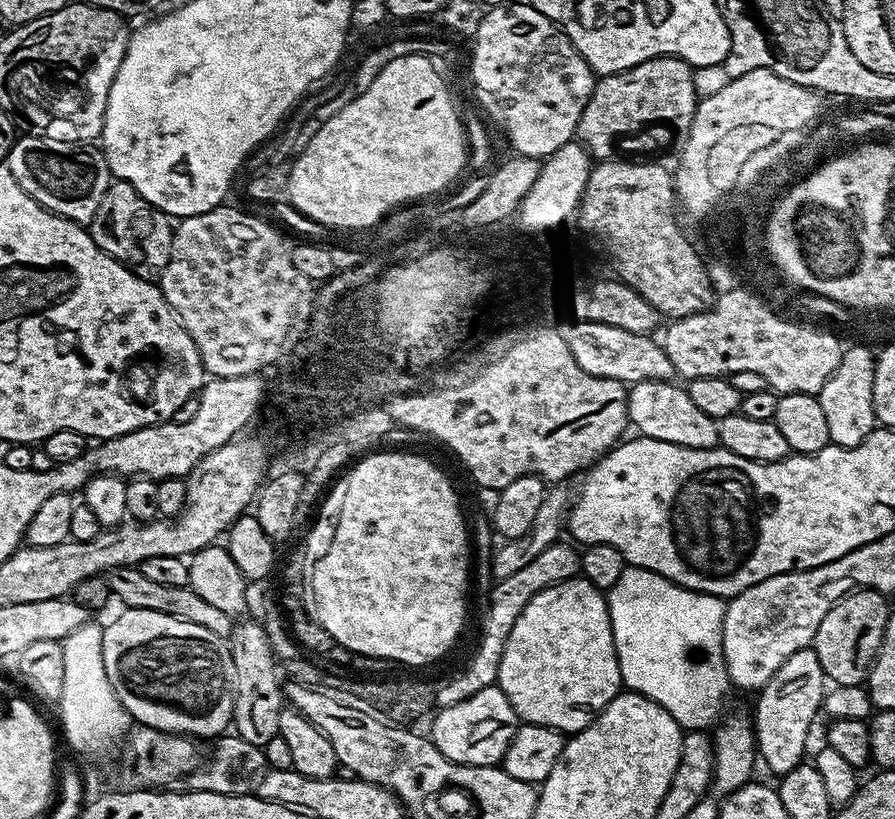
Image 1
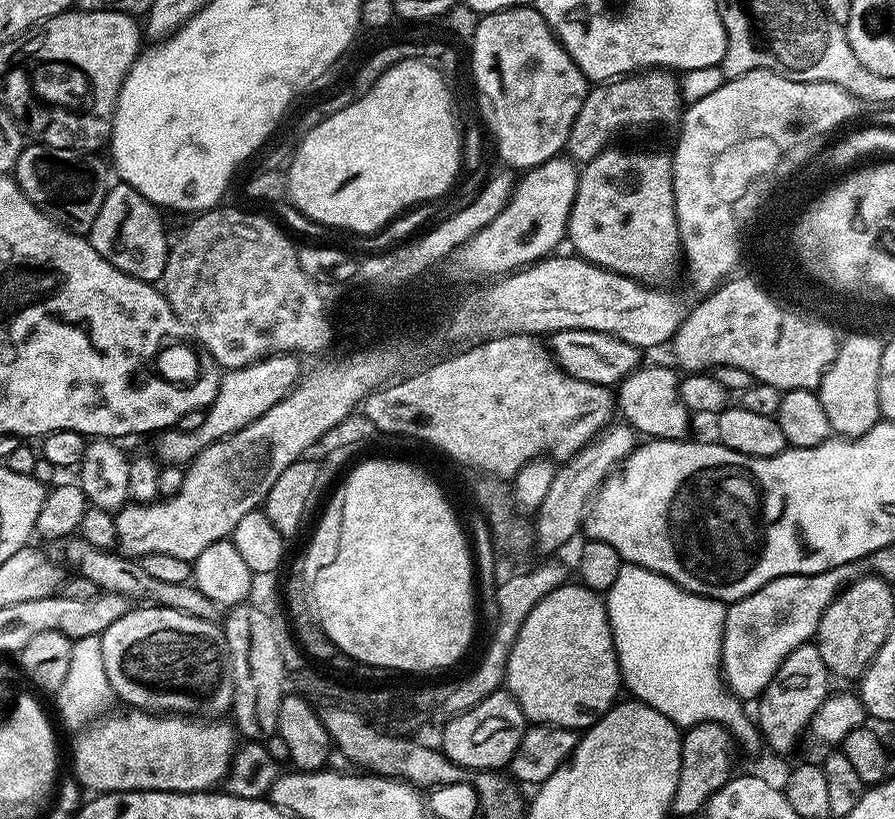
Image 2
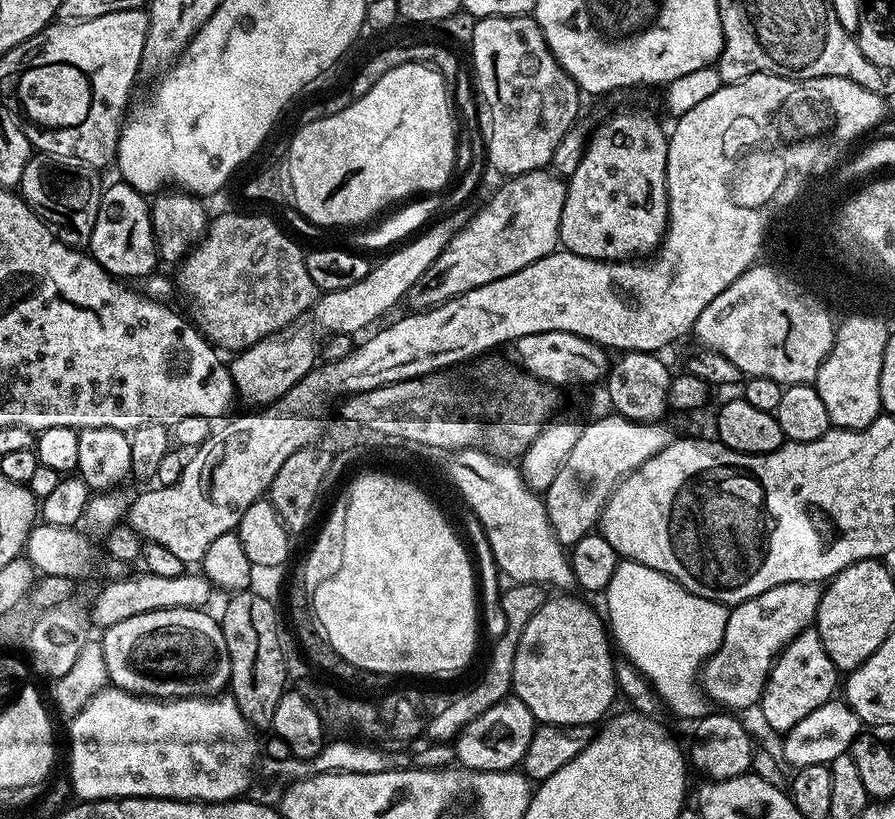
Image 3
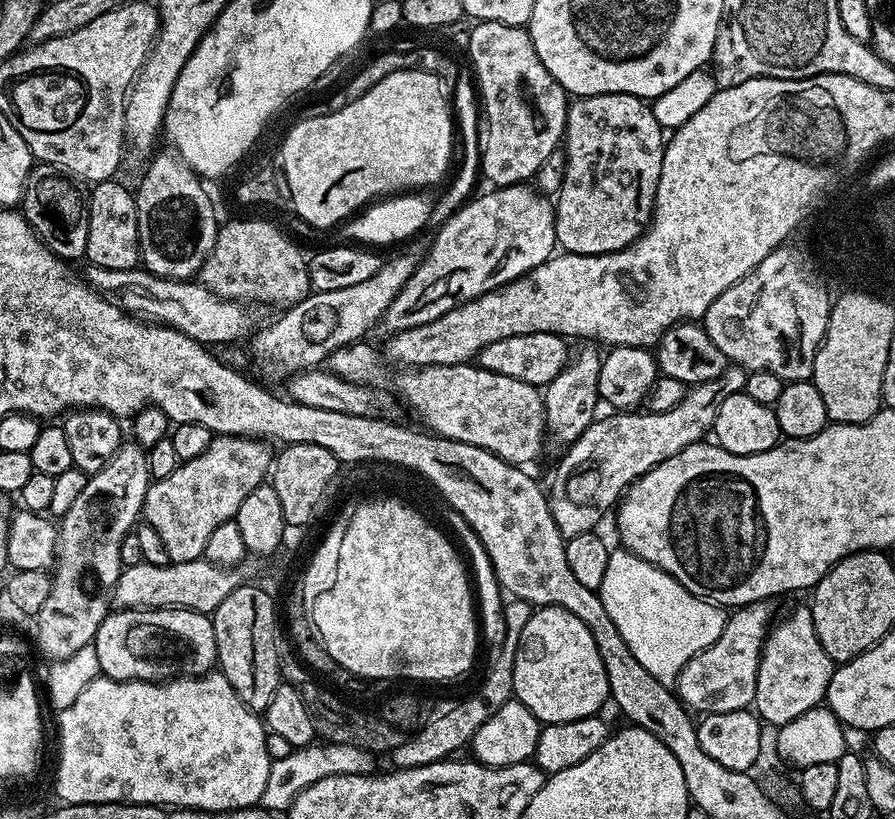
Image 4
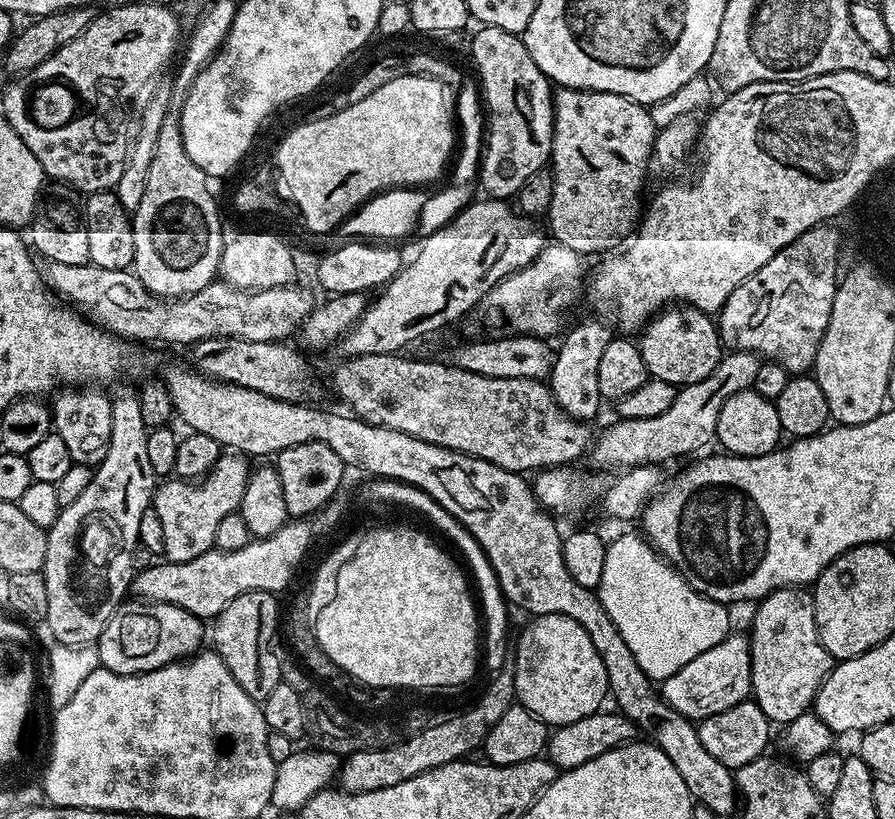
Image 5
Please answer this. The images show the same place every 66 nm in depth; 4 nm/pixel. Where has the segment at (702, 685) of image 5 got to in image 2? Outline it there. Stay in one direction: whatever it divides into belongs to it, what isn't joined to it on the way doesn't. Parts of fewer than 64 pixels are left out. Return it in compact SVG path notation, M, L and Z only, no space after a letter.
M859 563L843 564L818 574L774 578L770 582L766 582L766 586L754 590L754 594L729 603L724 623L724 645L720 651L720 670L729 692L745 702L755 701L759 698L774 678L774 674L780 669L785 658L794 650L798 650L798 646L809 643L815 637L816 627L822 614L828 609L833 598L840 595L853 580L861 575L860 567Z

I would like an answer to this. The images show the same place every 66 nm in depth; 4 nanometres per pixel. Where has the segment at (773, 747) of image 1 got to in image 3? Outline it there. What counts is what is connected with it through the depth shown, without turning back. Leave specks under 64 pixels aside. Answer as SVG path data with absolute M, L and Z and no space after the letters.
M809 626L804 629L800 635L795 636L789 644L787 644L776 657L775 663L768 674L768 681L764 684L764 693L760 695L760 703L758 711L764 715L764 720L778 734L785 734L794 727L802 718L810 714L812 710L816 710L818 706L822 706L827 700L833 699L835 690L838 688L838 680L836 684L836 676L838 670L834 666L834 662L830 662L830 658L826 654L826 650L820 641L820 635L817 634L815 627Z

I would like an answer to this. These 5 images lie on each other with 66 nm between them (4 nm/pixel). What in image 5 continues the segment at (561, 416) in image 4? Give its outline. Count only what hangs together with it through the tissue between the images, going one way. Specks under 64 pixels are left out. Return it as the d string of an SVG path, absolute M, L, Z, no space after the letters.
M584 320L567 334L560 348L557 347L548 375L548 385L559 408L568 416L590 422L597 414L600 404L603 405L604 399L598 390L599 359L613 338L614 330L612 332L608 323L602 320Z

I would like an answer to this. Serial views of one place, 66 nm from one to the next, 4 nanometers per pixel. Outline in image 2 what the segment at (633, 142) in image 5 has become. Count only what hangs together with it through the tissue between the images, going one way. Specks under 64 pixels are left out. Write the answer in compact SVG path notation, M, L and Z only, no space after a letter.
M609 146L604 151L594 157L589 164L583 165L579 169L580 181L578 190L574 194L572 209L568 215L568 230L566 233L567 243L572 243L571 251L579 256L581 260L588 260L592 264L597 264L600 268L609 268L611 272L617 272L623 276L629 276L631 280L638 280L641 284L649 286L659 285L660 280L664 280L675 270L675 260L682 252L680 243L680 231L676 225L676 207L674 206L674 182L672 181L672 158L671 155L660 152L623 152L617 146Z

